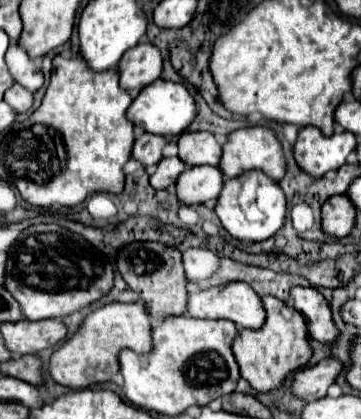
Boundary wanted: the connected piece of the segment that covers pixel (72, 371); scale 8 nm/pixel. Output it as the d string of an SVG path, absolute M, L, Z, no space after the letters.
M110 302L90 312L82 320L78 332L68 338L58 350L54 350L54 354L50 356L48 372L56 384L72 390L82 390L96 382L106 382L118 372L118 352L122 348L132 348L138 354L146 354L152 350L150 316L140 302Z

